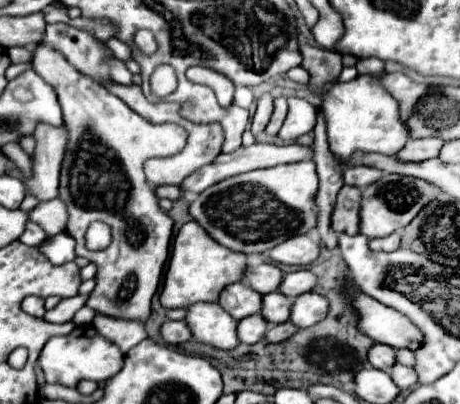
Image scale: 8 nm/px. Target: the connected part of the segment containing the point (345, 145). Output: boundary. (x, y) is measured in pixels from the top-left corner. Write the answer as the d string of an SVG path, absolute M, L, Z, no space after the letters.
M356 76L350 82L336 82L320 96L324 110L330 152L348 164L354 152L378 152L394 156L408 142L408 130L400 122L398 102L374 80L374 76Z

